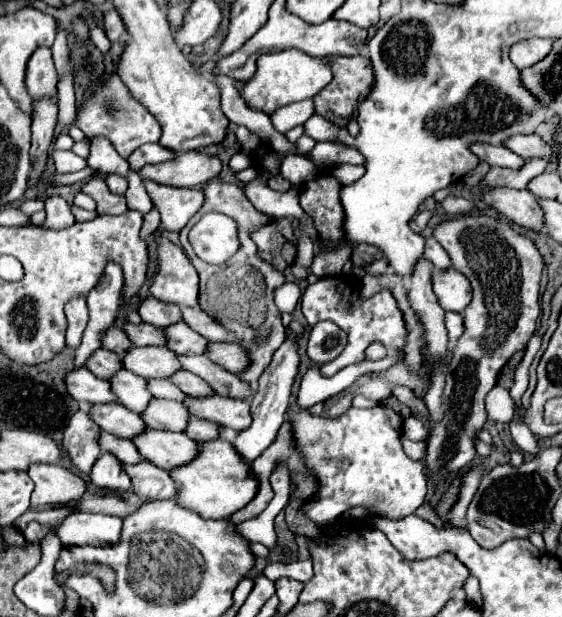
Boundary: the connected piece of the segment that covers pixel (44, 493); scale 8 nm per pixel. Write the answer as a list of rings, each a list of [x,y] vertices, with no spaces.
[[[32,464],[28,476],[36,484],[30,506],[78,502],[88,490],[88,484],[78,474],[60,464]]]

